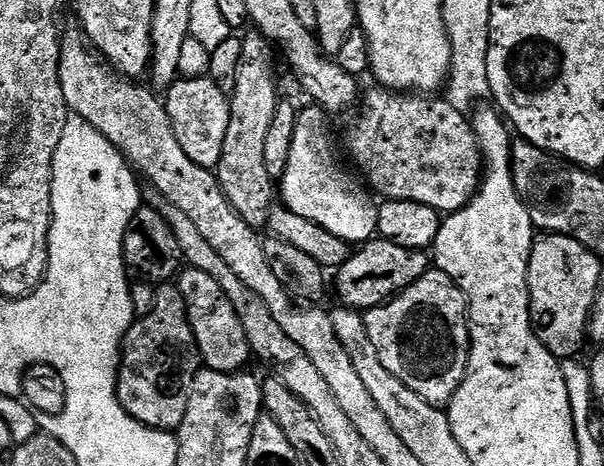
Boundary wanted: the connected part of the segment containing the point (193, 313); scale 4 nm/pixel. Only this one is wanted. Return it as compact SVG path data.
M184 267L177 276L177 287L185 306L187 307L187 321L195 335L195 341L199 347L199 359L206 367L213 369L215 372L238 372L248 367L247 363L252 363L251 347L249 340L245 338L245 328L241 326L241 318L237 318L237 310L225 298L225 290L217 286L209 274L205 274L196 268Z

